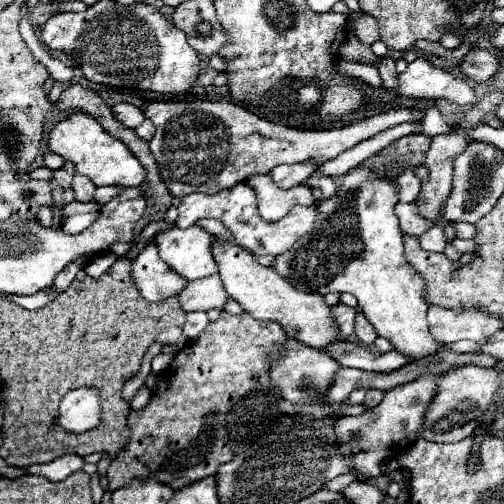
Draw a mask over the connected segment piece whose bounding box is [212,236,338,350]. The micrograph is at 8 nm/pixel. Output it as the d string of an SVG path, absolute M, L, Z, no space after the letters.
M214 236L212 254L216 260L224 290L248 314L252 314L258 320L282 324L282 328L286 330L290 338L316 350L322 350L330 342L338 340L338 336L334 334L336 328L334 328L334 320L330 314L330 306L324 304L324 298L320 294L310 294L310 292L290 286L290 282L286 282L286 278L282 278L272 266L262 266L256 260L252 250L246 250L240 244L226 240L224 236Z

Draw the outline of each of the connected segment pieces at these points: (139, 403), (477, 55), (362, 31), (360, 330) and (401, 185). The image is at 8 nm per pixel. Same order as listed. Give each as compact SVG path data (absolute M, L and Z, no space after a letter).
M142 386L131 401L130 408L132 410L140 410L146 407L150 402L151 396L152 392L146 386Z
M470 50L464 56L464 62L460 66L462 74L466 74L468 78L476 80L476 82L484 82L488 80L492 74L496 74L500 66L500 58L488 50Z
M350 14L352 26L354 26L354 36L364 42L364 44L374 44L380 40L380 30L378 22L370 14Z
M358 310L358 314L356 314L356 336L358 336L358 340L360 340L360 344L366 344L366 346L370 346L374 340L376 340L376 332L374 332L374 328L372 328L372 324L366 320L366 316Z
M406 168L396 182L398 182L398 198L400 198L400 202L414 202L418 192L420 192L420 180L414 176L414 170Z

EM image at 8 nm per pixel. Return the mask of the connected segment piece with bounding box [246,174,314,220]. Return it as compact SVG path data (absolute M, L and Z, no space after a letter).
M256 174L254 178L246 180L246 184L256 192L258 212L264 220L280 220L296 204L304 204L304 206L314 204L314 196L310 188L304 184L292 186L290 190L282 190L280 186L274 186L270 174L262 174L262 176Z

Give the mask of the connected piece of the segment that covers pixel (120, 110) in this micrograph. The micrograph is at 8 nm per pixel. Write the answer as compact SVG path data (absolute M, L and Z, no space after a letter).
M114 104L112 114L122 126L128 126L128 128L136 128L144 120L144 112L132 104Z

